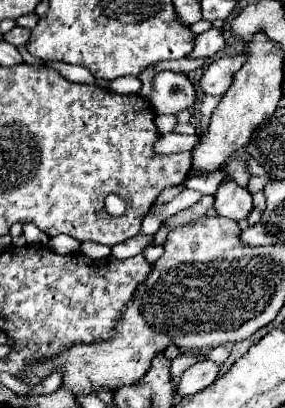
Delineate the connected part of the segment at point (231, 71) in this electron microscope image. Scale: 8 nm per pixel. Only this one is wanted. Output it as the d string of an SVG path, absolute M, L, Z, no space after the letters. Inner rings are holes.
M235 55L235 57L221 57L215 59L201 77L201 89L207 95L225 95L229 85L233 83L233 75L243 67L247 55Z

